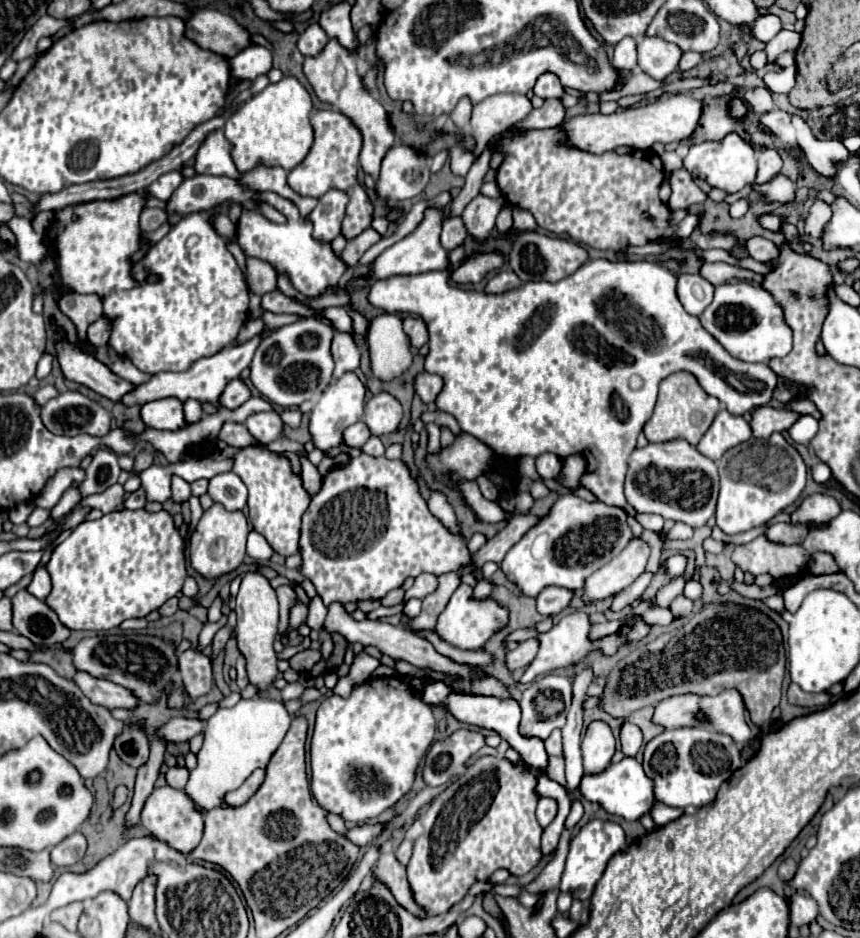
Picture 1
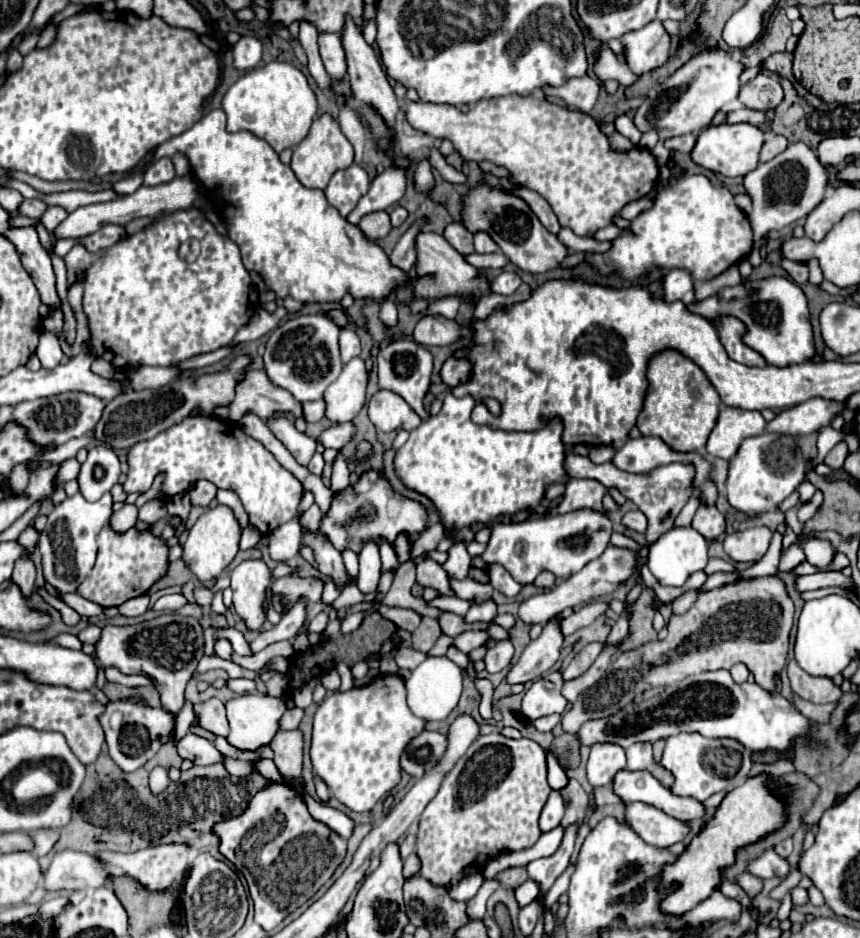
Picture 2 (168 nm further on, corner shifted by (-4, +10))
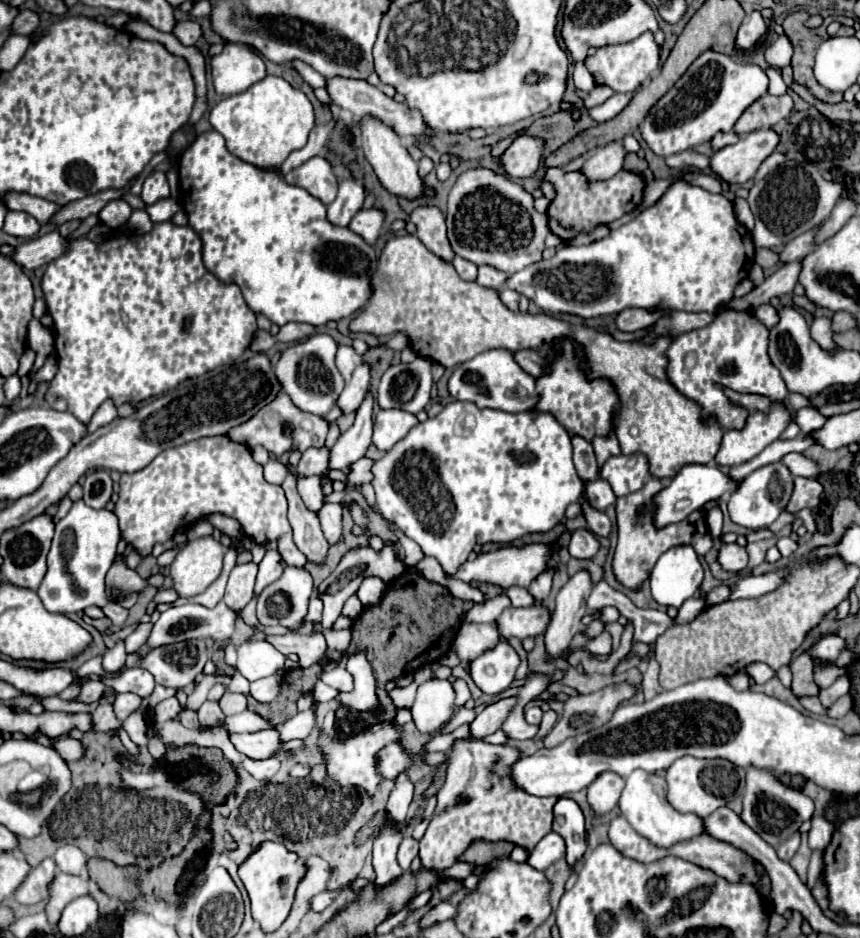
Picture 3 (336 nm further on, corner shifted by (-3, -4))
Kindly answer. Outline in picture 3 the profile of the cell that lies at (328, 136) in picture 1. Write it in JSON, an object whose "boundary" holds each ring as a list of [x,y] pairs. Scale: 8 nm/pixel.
{"boundary":[[[324,157],[308,159],[300,167],[292,169],[284,179],[290,185],[298,185],[298,187],[306,189],[312,197],[320,199],[324,205],[328,205],[336,199],[338,179],[334,175],[330,161]]]}

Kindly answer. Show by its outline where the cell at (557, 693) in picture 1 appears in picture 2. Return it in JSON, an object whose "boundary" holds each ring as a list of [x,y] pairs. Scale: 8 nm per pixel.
{"boundary":[[[549,673],[547,677],[535,681],[531,689],[523,695],[523,713],[529,719],[545,717],[551,713],[563,713],[567,707],[567,701],[561,697],[563,679],[561,673]]]}

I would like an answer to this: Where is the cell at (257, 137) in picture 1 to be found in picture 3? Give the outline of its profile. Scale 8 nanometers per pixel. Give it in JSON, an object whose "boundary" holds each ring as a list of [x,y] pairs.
{"boundary":[[[266,75],[260,83],[254,83],[252,87],[248,87],[248,91],[242,91],[240,95],[232,95],[220,101],[210,111],[210,123],[226,139],[226,147],[230,153],[234,153],[242,161],[248,161],[260,169],[278,169],[282,161],[290,155],[290,151],[302,149],[306,145],[308,133],[315,126],[315,115],[312,103],[300,89],[292,87],[282,77]]]}

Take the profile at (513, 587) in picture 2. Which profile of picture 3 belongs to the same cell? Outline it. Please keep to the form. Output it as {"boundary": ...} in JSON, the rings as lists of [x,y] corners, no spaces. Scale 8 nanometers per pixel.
{"boundary":[[[508,587],[504,593],[512,601],[512,607],[532,607],[534,605],[532,595],[522,587]]]}

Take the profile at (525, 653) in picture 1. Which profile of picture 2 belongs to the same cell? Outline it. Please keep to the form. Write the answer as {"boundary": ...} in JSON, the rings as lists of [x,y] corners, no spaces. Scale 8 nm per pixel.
{"boundary":[[[503,639],[487,649],[483,661],[489,673],[499,673],[511,663],[511,659],[513,659],[513,643],[509,639]]]}

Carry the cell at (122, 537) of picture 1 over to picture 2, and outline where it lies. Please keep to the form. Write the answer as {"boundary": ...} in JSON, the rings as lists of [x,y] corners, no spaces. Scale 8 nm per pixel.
{"boundary":[[[111,527],[103,529],[99,537],[99,557],[93,567],[93,573],[89,573],[89,581],[85,581],[85,585],[81,585],[77,593],[89,601],[99,603],[101,607],[111,607],[111,605],[117,607],[127,599],[143,595],[159,577],[165,575],[169,565],[167,551],[169,549],[163,543],[163,539],[153,537],[151,531],[139,533],[133,527],[127,533],[119,535],[113,533]]]}

